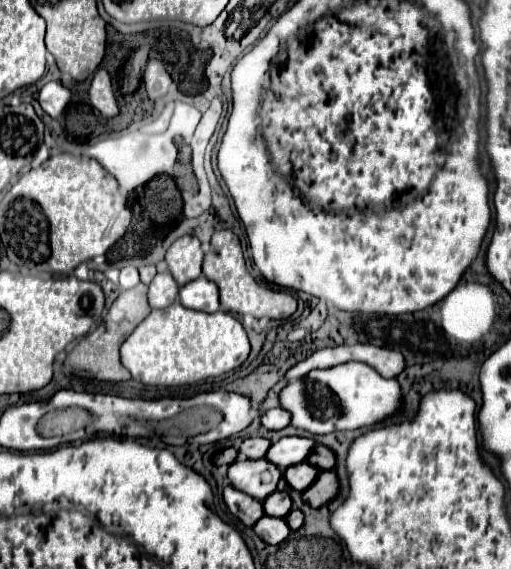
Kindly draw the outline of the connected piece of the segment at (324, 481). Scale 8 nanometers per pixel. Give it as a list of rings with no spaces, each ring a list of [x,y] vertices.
[[[320,471],[318,479],[312,483],[312,487],[308,487],[304,493],[302,493],[302,499],[318,509],[322,505],[326,505],[328,501],[332,501],[340,491],[340,485],[338,485],[338,477],[336,473],[332,471]]]

